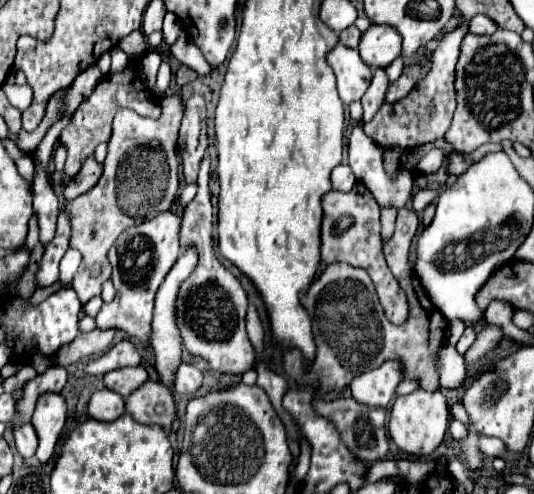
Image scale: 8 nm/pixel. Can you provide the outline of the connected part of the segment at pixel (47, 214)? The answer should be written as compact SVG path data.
M36 168L34 172L34 210L38 214L40 224L40 244L46 246L56 234L56 218L60 212L60 204L58 196L48 186L46 172L40 168Z

